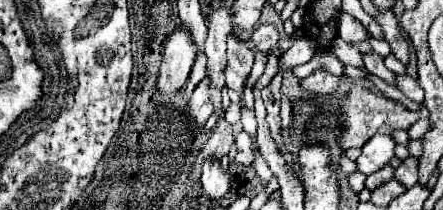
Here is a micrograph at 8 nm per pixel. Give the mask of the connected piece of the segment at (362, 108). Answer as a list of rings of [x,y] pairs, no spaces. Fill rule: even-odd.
[[[352,83],[352,93],[348,97],[340,99],[340,109],[342,109],[342,119],[346,123],[344,137],[342,137],[344,151],[348,151],[352,147],[362,147],[376,133],[392,133],[396,129],[408,131],[412,127],[412,123],[416,123],[420,119],[418,113],[404,109],[402,103],[386,99],[382,95],[374,95],[368,89],[364,89],[360,83]]]

